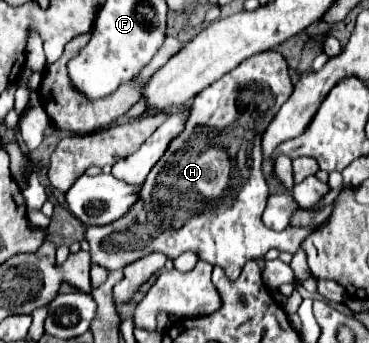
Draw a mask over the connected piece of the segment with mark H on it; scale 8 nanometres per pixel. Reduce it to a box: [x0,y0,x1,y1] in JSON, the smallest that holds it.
[88,51,316,279]

